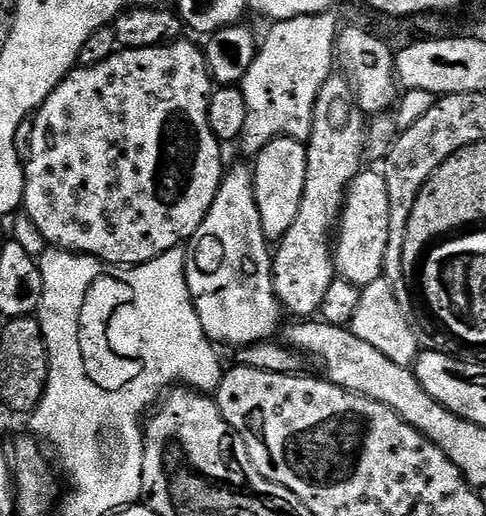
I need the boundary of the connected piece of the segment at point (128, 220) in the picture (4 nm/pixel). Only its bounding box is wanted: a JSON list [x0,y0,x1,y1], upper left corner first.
[22,41,226,266]

